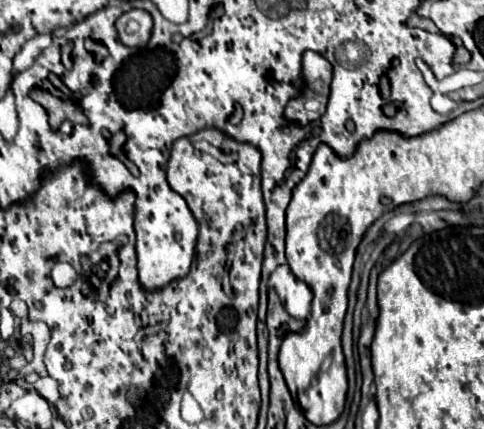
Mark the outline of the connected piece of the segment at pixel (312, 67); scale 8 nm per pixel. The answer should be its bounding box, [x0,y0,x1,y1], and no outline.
[302,51,332,81]

